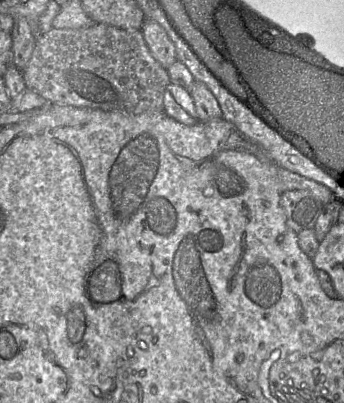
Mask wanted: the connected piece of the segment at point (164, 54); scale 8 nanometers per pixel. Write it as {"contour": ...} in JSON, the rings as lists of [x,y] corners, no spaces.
{"contour":[[[146,18],[140,31],[151,55],[168,69],[177,60],[177,54],[166,31],[157,22]]]}

